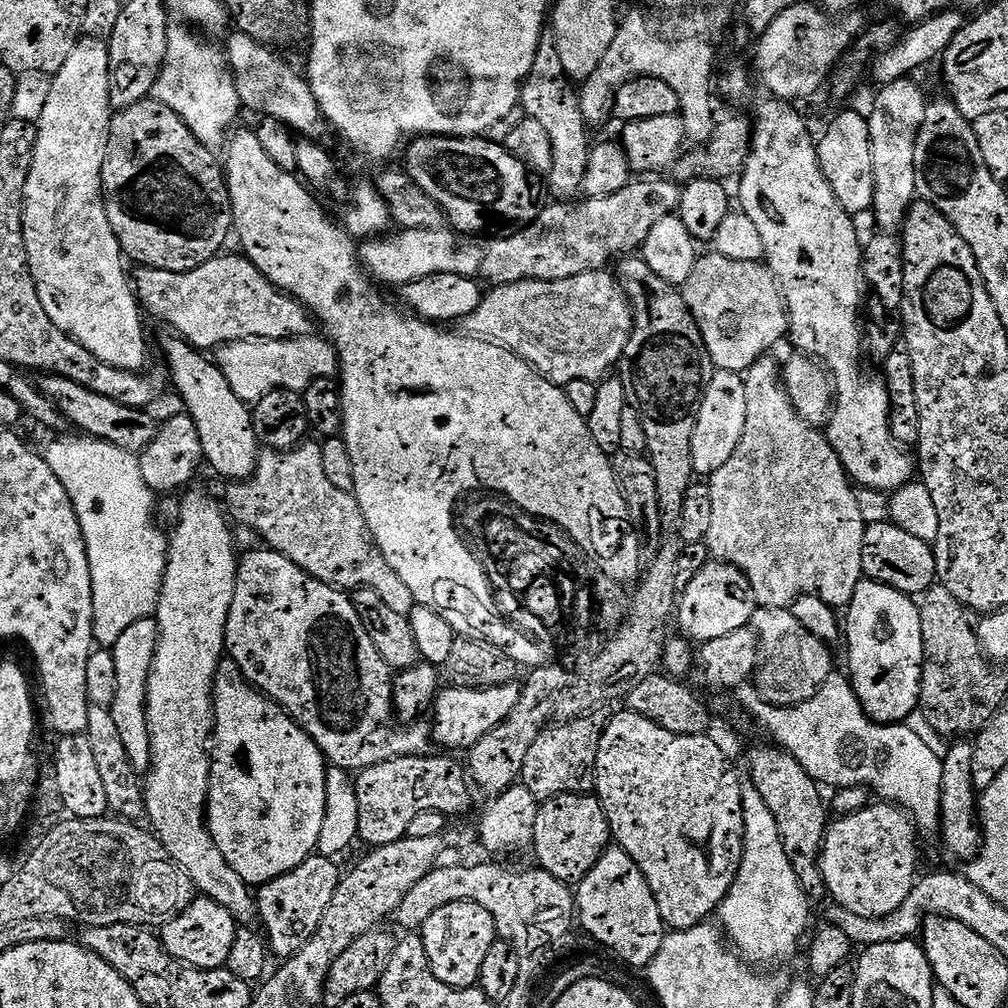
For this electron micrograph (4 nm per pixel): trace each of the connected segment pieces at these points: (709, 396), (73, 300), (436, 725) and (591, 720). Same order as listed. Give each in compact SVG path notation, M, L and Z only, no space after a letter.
M713 371L698 410L692 439L692 470L697 477L708 478L722 470L738 450L746 430L746 382L738 372Z
M100 38L81 39L70 54L70 58L66 58L63 66L51 77L49 94L42 106L36 129L36 145L32 151L32 165L24 187L24 215L22 217L24 222L24 245L28 255L28 269L32 275L32 281L36 284L38 302L42 302L42 310L46 310L50 322L54 322L54 326L58 326L58 330L62 330L71 340L77 340L83 348L90 350L90 354L94 354L94 358L98 358L101 364L108 364L112 368L121 368L123 372L140 374L145 371L144 363L148 360L148 344L144 341L145 317L142 315L140 301L136 298L130 272L124 269L126 257L122 251L122 245L120 245L116 237L114 226L106 214L104 187L102 186L102 166L108 149L108 127L112 124L113 115L114 109L112 99L110 99L110 78L108 77L108 45Z
M513 682L494 686L493 688L454 688L451 686L441 687L440 693L436 695L436 707L431 709L430 727L432 729L432 739L437 745L441 744L441 749L452 750L448 748L463 748L469 750L476 743L482 741L486 734L494 730L500 723L505 722L510 716L510 712L517 705L521 693L521 685Z
M608 708L581 716L579 720L556 722L541 730L527 751L519 779L539 802L571 792L588 794L596 787L596 763L604 728L613 717Z

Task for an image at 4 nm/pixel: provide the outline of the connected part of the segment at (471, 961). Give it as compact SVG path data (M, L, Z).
M469 900L450 902L426 918L422 939L434 978L451 988L475 988L480 983L482 961L498 938L496 920L481 904Z

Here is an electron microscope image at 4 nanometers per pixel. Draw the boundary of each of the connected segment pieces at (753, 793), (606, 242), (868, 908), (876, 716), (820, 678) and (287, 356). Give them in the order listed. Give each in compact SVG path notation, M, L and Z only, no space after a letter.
M751 782L742 783L742 802L744 806L744 857L726 898L720 903L718 917L720 916L721 921L719 920L719 923L722 925L727 939L734 945L735 951L749 965L776 964L779 960L786 959L799 946L804 931L806 931L805 936L809 931L808 904L810 905L810 897L802 890L802 886L798 882L798 874L794 874L794 866L790 866L790 858L786 858L778 822L774 820L770 806L766 806L762 794Z
M664 178L637 179L640 180L637 184L636 181L630 182L622 190L606 198L584 198L579 202L552 202L549 208L541 207L536 219L528 223L522 231L514 233L513 236L493 239L489 243L492 245L484 248L479 279L484 282L489 280L489 285L499 286L523 280L574 278L578 274L607 269L617 258L639 253L650 230L654 230L657 222L662 222L662 218L673 215L680 207L681 185L672 178L660 179Z
M872 802L860 812L833 819L820 849L820 869L828 896L861 918L882 918L898 910L918 879L916 836L918 829L911 816L887 802Z
M861 578L858 586L854 590L854 598L850 598L848 607L846 609L846 619L842 624L842 632L846 637L848 636L848 669L847 675L850 677L850 683L854 694L858 698L858 702L862 706L862 710L868 717L876 724L898 724L907 721L908 715L911 712L915 713L920 706L920 683L922 682L922 670L924 669L924 647L922 646L922 618L920 617L919 603L913 597L909 596L907 592L899 592L890 586L886 586L877 580L869 580Z
M757 607L750 625L760 640L760 663L756 669L757 684L763 701L777 708L793 708L818 694L818 690L833 675L832 652L827 643L819 640L794 618L786 608Z
M323 335L294 336L291 340L267 340L266 338L246 338L238 342L221 344L215 349L214 362L226 374L226 382L230 382L230 390L238 394L244 403L254 406L266 394L271 392L299 392L304 393L315 380L327 380L335 377L338 372L336 350Z

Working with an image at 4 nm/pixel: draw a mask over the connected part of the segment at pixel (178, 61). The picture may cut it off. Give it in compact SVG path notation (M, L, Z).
M184 28L177 32L176 29L169 31L166 58L156 79L154 96L170 106L170 110L174 110L174 114L178 114L178 118L190 126L190 134L194 134L202 146L213 150L225 147L226 133L242 113L238 86L228 66L227 55L212 44L203 44Z

